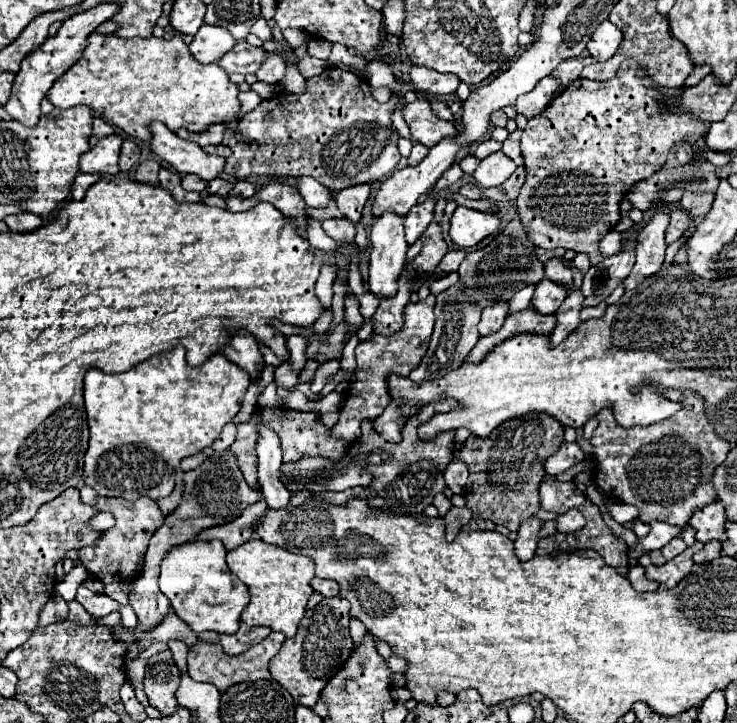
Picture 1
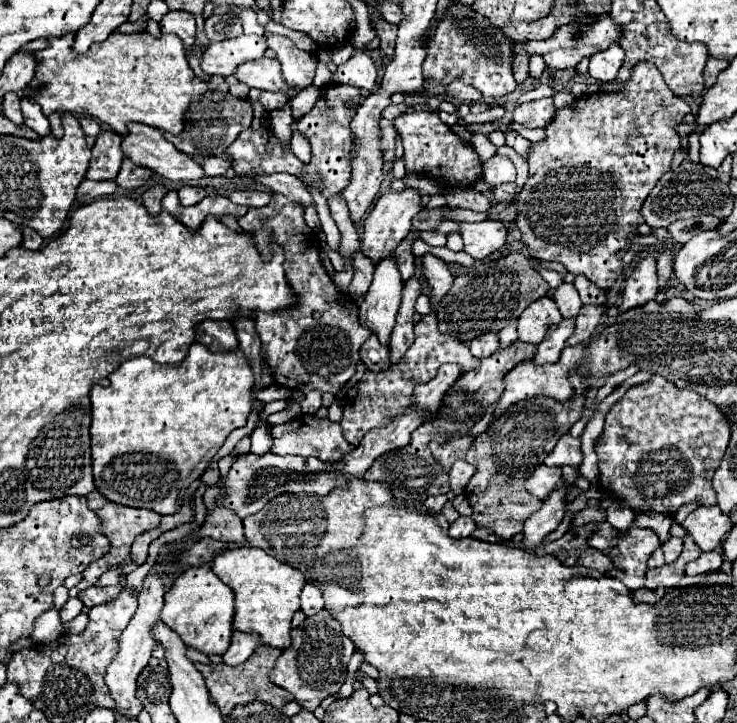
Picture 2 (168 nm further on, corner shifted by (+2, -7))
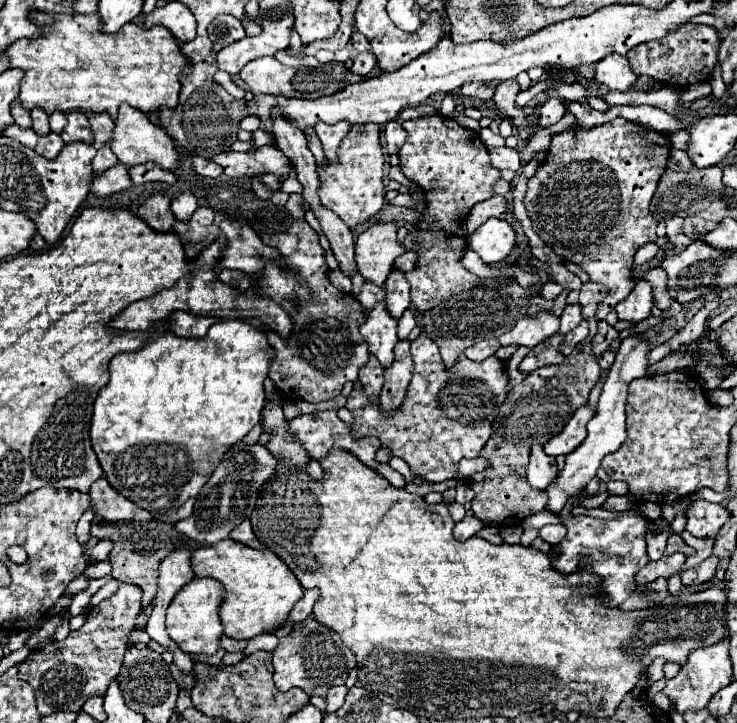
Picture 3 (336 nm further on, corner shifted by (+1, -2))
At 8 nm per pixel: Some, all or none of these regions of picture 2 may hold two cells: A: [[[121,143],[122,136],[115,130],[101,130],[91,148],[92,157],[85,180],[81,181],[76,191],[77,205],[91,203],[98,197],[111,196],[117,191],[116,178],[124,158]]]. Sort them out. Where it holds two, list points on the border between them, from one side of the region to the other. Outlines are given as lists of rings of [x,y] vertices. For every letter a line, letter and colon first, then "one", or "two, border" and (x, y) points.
A: two, border (85, 178), (91, 180), (115, 180)

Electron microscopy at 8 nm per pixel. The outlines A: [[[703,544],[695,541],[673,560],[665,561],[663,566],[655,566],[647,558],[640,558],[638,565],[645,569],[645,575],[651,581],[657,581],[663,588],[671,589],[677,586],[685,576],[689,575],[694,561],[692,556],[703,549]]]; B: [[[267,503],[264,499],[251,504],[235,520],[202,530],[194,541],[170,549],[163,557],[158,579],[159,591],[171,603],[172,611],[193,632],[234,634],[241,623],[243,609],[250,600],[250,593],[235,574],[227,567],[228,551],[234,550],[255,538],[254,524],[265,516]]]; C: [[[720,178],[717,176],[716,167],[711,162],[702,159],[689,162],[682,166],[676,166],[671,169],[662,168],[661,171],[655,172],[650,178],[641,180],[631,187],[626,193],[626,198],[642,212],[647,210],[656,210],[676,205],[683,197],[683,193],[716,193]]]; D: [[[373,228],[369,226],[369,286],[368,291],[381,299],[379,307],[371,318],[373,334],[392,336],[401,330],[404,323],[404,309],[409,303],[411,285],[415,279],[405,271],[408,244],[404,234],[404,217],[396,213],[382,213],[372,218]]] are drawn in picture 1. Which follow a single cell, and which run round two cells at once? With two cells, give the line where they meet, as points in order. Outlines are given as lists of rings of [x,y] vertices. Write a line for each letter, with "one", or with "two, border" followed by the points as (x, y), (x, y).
A: one
B: two, border (195, 540), (216, 538), (228, 550)
C: one
D: two, border (404, 269), (397, 281), (396, 293), (381, 299)

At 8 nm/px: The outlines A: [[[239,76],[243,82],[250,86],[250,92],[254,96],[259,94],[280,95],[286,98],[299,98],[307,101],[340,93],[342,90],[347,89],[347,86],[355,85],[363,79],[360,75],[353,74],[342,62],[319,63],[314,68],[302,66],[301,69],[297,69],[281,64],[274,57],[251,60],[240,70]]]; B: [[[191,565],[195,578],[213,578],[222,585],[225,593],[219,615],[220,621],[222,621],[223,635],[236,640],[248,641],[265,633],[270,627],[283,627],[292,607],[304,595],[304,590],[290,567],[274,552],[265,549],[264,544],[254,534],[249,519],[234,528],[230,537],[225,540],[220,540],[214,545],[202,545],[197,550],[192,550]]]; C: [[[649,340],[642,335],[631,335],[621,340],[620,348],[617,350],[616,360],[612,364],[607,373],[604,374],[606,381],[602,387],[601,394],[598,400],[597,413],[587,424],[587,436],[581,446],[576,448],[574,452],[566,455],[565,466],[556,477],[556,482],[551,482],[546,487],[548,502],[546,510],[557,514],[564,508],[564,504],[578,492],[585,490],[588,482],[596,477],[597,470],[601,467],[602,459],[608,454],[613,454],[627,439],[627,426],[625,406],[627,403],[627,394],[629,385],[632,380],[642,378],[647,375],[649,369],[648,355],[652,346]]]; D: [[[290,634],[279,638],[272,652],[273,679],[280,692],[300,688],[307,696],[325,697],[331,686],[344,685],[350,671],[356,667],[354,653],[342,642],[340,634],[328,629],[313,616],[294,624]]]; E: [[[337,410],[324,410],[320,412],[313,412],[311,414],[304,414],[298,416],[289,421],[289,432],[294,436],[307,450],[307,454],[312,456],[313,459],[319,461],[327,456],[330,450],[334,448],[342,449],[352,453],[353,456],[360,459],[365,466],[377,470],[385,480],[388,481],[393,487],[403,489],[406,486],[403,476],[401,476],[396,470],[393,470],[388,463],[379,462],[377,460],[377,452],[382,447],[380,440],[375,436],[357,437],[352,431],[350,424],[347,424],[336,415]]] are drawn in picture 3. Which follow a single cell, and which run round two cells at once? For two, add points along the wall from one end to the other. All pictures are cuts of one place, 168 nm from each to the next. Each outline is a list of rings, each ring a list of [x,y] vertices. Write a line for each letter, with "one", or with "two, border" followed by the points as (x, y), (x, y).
A: one
B: two, border (229, 537), (241, 541), (250, 547), (264, 549)
C: one
D: one
E: one

